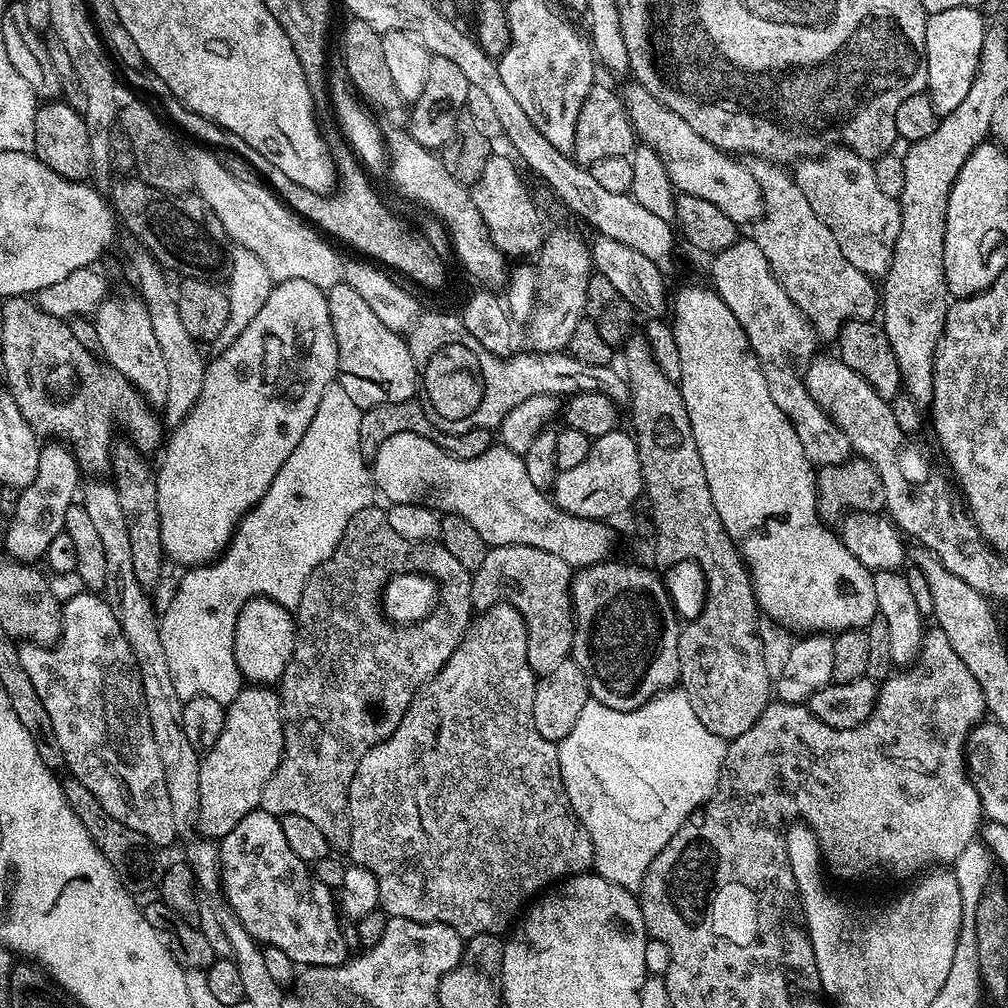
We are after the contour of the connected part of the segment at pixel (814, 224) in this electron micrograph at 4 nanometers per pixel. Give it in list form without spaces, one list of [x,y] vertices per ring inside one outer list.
[[[753,159],[747,167],[750,174],[754,174],[764,199],[764,214],[754,224],[754,229],[756,228],[754,248],[755,251],[757,248],[764,255],[764,260],[768,263],[769,268],[767,271],[776,281],[779,291],[790,294],[790,302],[794,302],[794,306],[798,306],[798,310],[802,310],[802,314],[812,324],[813,330],[821,341],[835,341],[846,322],[872,320],[875,312],[876,315],[878,312],[878,288],[877,285],[876,288],[872,285],[875,284],[873,277],[858,270],[858,266],[850,266],[850,258],[846,258],[846,254],[842,254],[834,234],[830,234],[830,230],[822,222],[822,218],[818,218],[818,214],[814,214],[810,202],[806,202],[802,190],[798,190],[795,179],[789,173],[787,176],[784,173],[787,171],[781,165],[771,164],[768,160]]]

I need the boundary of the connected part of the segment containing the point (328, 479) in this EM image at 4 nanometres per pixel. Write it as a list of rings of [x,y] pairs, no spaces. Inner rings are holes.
[[[333,382],[322,394],[322,402],[318,402],[314,418],[310,426],[306,426],[306,434],[302,434],[302,440],[294,446],[294,452],[286,458],[274,482],[270,482],[270,490],[266,490],[264,497],[240,519],[227,548],[211,564],[189,567],[185,571],[188,573],[178,580],[170,606],[162,609],[158,619],[170,678],[174,678],[174,690],[178,690],[180,700],[205,696],[225,706],[232,704],[242,687],[238,662],[234,658],[234,630],[244,603],[255,596],[267,596],[284,608],[295,610],[310,574],[334,554],[350,518],[373,507],[372,473],[358,438],[361,411],[344,387]]]

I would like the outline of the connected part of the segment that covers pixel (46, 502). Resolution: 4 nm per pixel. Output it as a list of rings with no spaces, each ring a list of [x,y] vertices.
[[[44,442],[40,445],[38,474],[34,482],[20,489],[20,497],[10,508],[12,521],[8,524],[8,533],[4,536],[3,551],[12,559],[21,562],[36,562],[43,557],[45,550],[64,531],[66,510],[77,499],[82,486],[82,469],[72,449],[63,442]]]

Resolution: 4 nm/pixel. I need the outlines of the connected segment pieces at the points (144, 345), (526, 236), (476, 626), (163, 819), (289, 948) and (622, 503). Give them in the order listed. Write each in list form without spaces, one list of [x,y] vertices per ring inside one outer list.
[[[133,298],[121,308],[115,308],[111,302],[105,302],[96,309],[94,323],[101,343],[100,352],[108,367],[125,376],[149,405],[162,406],[166,402],[168,388],[166,358],[162,358],[162,346],[158,346],[158,338],[154,338],[154,330],[143,303]]]
[[[499,152],[493,153],[488,157],[481,178],[471,185],[470,194],[497,249],[510,258],[530,258],[539,253],[546,239],[546,231],[542,228],[535,204],[524,190],[524,184],[516,172],[517,165],[514,162],[513,164]]]
[[[497,602],[493,608],[483,609],[473,619],[464,639],[460,641],[454,654],[450,654],[442,670],[412,697],[412,705],[406,710],[402,722],[398,722],[394,734],[371,748],[362,758],[362,762],[358,762],[348,791],[348,813],[352,823],[350,860],[351,863],[368,868],[374,878],[378,878],[380,904],[389,917],[410,918],[414,922],[427,924],[445,924],[462,938],[471,938],[478,934],[504,934],[509,931],[507,928],[512,915],[516,911],[519,913],[537,893],[593,867],[594,846],[590,842],[586,826],[572,813],[560,769],[557,745],[542,738],[542,734],[538,734],[534,726],[532,711],[537,683],[538,677],[528,664],[528,631],[522,614],[507,602]]]
[[[80,591],[76,596],[63,601],[60,614],[60,638],[55,644],[45,646],[24,642],[19,645],[18,649],[22,658],[22,667],[26,669],[26,675],[34,685],[34,690],[38,690],[38,698],[42,698],[42,706],[46,706],[46,714],[50,714],[50,726],[54,726],[54,734],[62,746],[67,771],[72,771],[69,773],[74,779],[82,782],[82,786],[86,786],[86,790],[90,790],[90,794],[94,794],[94,798],[102,802],[102,810],[106,810],[106,814],[118,818],[118,822],[130,826],[130,830],[138,830],[138,834],[142,834],[148,839],[148,843],[157,849],[163,850],[163,848],[170,847],[175,840],[178,840],[178,833],[174,822],[174,809],[170,807],[170,794],[166,791],[166,774],[162,770],[162,761],[158,759],[158,745],[154,743],[154,730],[150,730],[150,718],[146,714],[146,702],[142,694],[140,675],[136,669],[136,659],[130,650],[130,642],[126,642],[126,634],[122,634],[122,626],[118,626],[118,618],[114,618],[110,610],[108,601],[103,595],[95,592]]]
[[[263,810],[246,814],[230,834],[219,841],[220,850],[220,886],[227,907],[231,908],[238,922],[261,945],[278,946],[282,954],[290,954],[297,966],[314,968],[336,968],[349,959],[348,944],[344,941],[344,932],[340,929],[341,917],[333,889],[322,886],[322,882],[313,880],[309,865],[304,863],[282,835],[280,817]]]
[[[617,430],[595,437],[586,458],[578,462],[578,466],[557,475],[550,489],[550,499],[556,507],[578,518],[605,522],[631,509],[642,494],[642,477],[636,441],[625,432]]]

